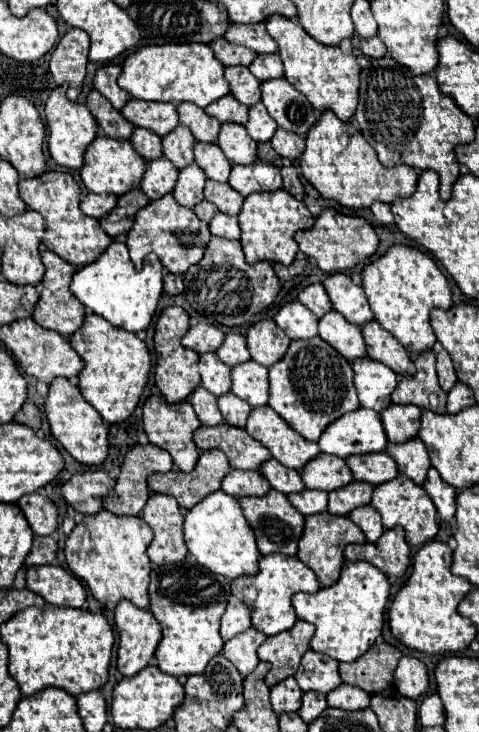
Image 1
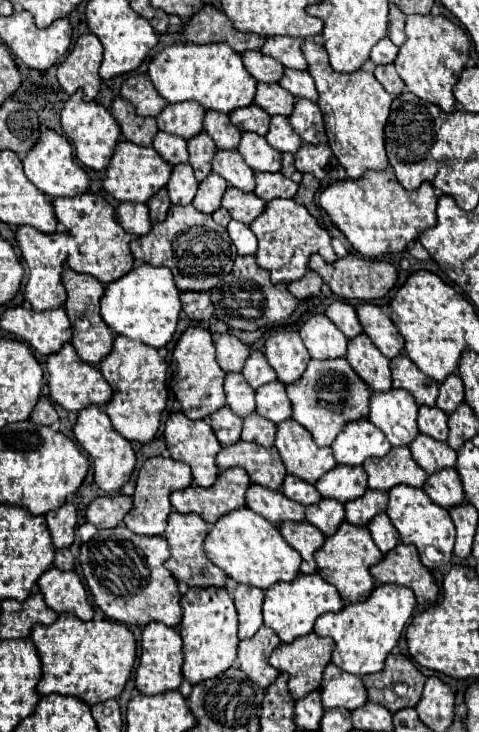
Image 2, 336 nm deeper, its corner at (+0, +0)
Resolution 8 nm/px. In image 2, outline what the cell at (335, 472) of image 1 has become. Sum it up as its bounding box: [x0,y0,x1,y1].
[317,465,367,503]

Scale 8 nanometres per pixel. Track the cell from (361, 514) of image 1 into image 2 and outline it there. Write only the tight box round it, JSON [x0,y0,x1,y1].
[367,513,399,553]

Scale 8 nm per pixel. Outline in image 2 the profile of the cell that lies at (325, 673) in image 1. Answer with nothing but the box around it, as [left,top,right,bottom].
[321,663,367,711]

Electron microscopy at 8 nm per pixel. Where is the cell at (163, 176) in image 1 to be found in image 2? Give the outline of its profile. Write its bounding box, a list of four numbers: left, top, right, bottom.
[169,163,199,205]

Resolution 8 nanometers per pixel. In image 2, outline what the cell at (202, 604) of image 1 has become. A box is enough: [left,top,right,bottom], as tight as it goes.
[181,589,237,685]

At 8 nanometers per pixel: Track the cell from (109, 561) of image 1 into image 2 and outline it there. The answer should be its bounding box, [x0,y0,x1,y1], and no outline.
[79,525,183,627]

